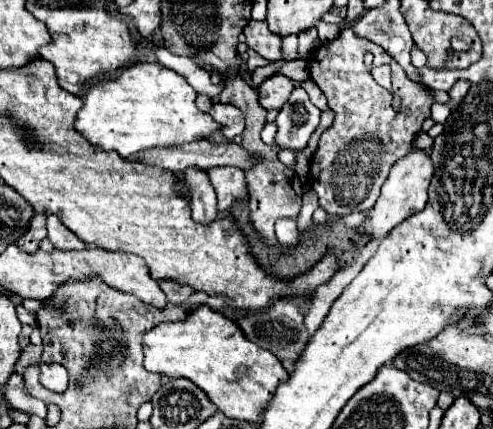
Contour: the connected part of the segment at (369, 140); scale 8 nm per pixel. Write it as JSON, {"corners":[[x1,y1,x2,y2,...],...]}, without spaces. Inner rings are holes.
{"corners":[[350,26,344,28,336,40,312,50,308,72,336,114,334,124,322,132,318,150,310,160,312,190,318,194,320,206,330,216,370,210,390,168,410,152,414,138,422,132,422,122,430,116,432,106,430,90,408,80,404,70,390,58,390,54,386,54,386,50,356,36],[382,64,392,68,392,90,402,100,400,112,392,108,392,94,378,86,370,74,370,66]]}

